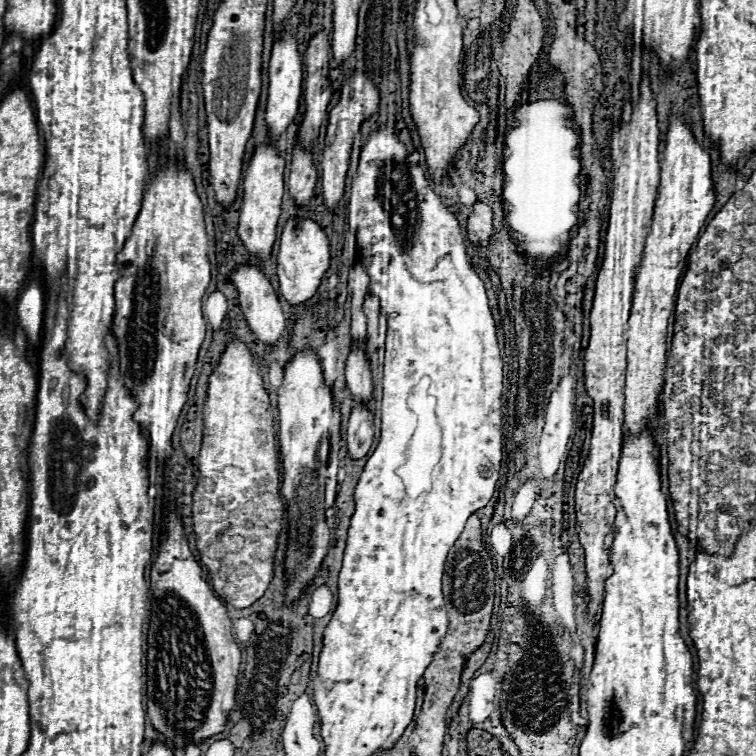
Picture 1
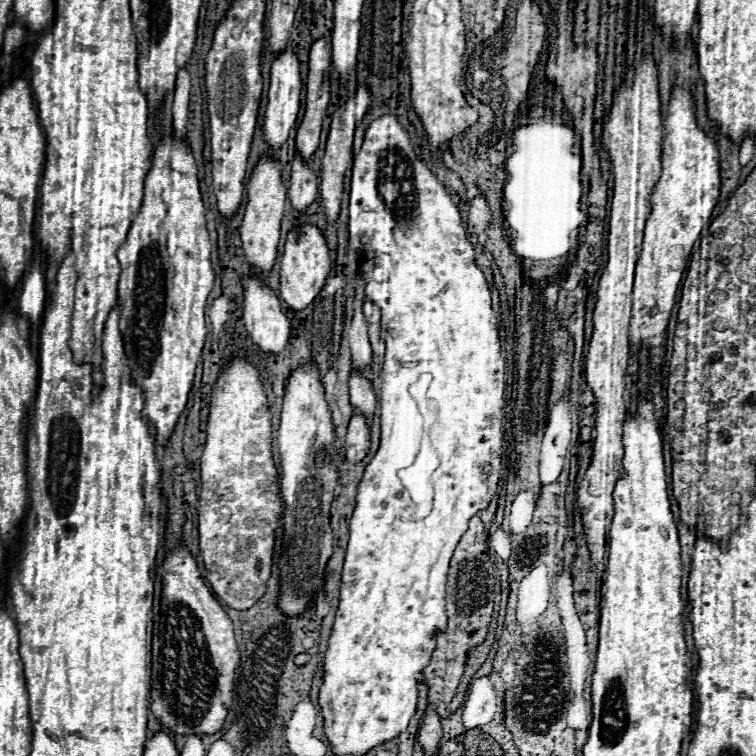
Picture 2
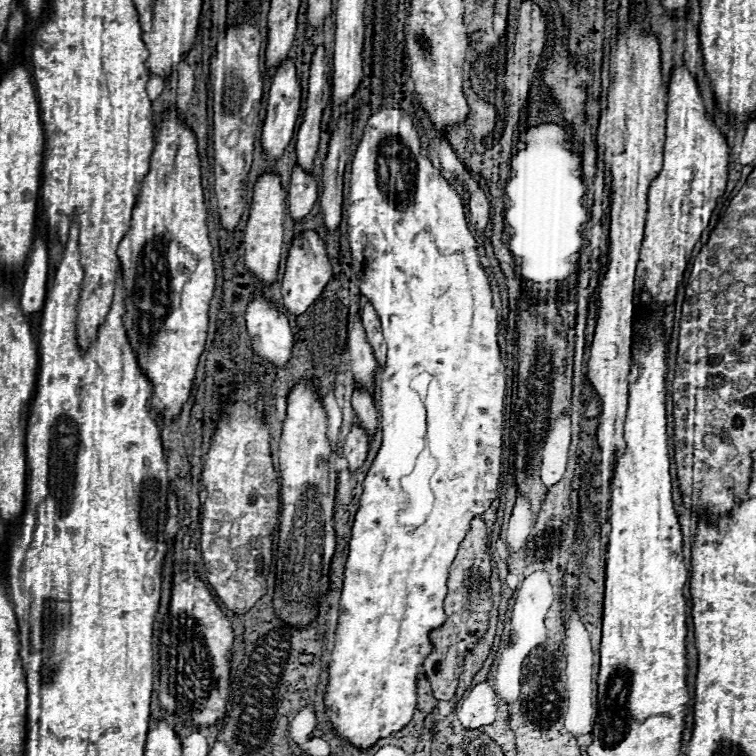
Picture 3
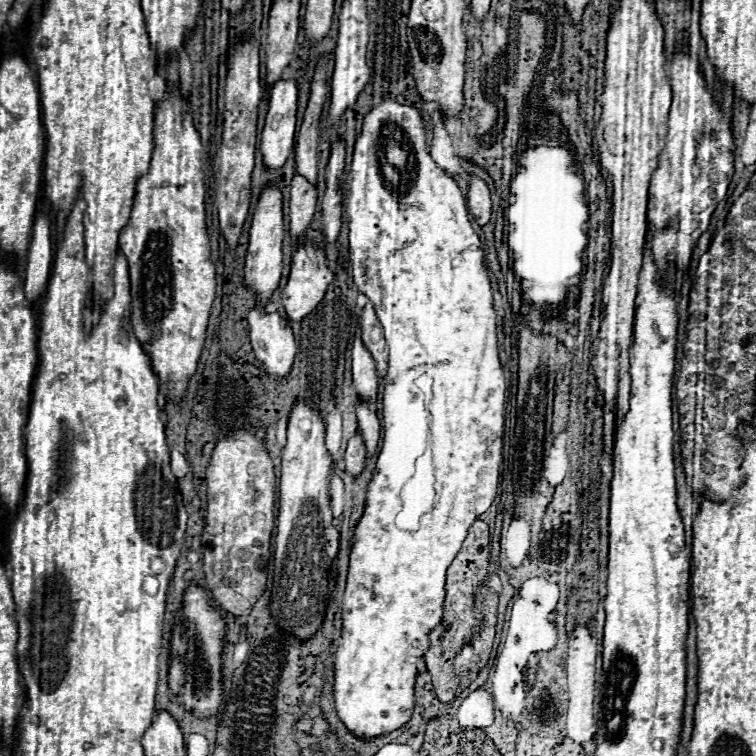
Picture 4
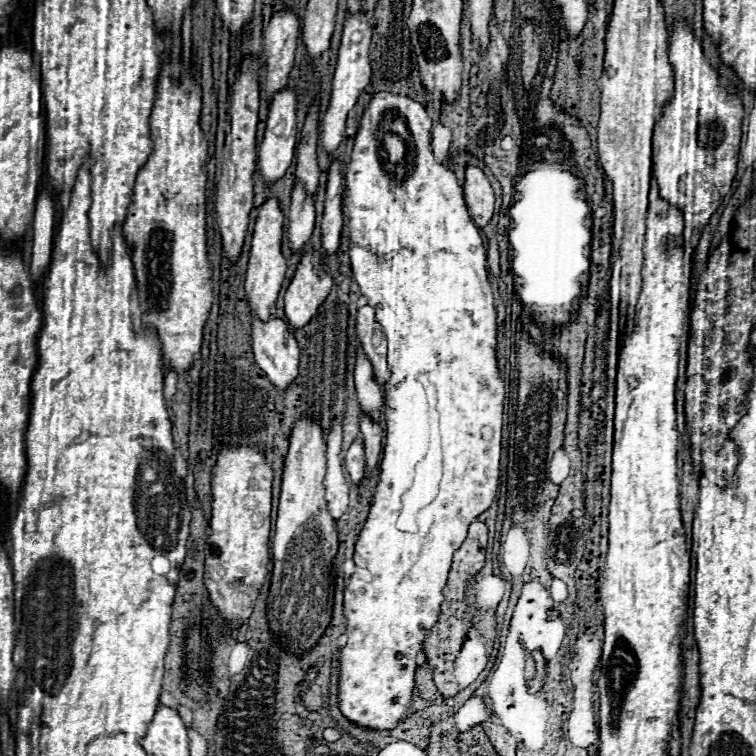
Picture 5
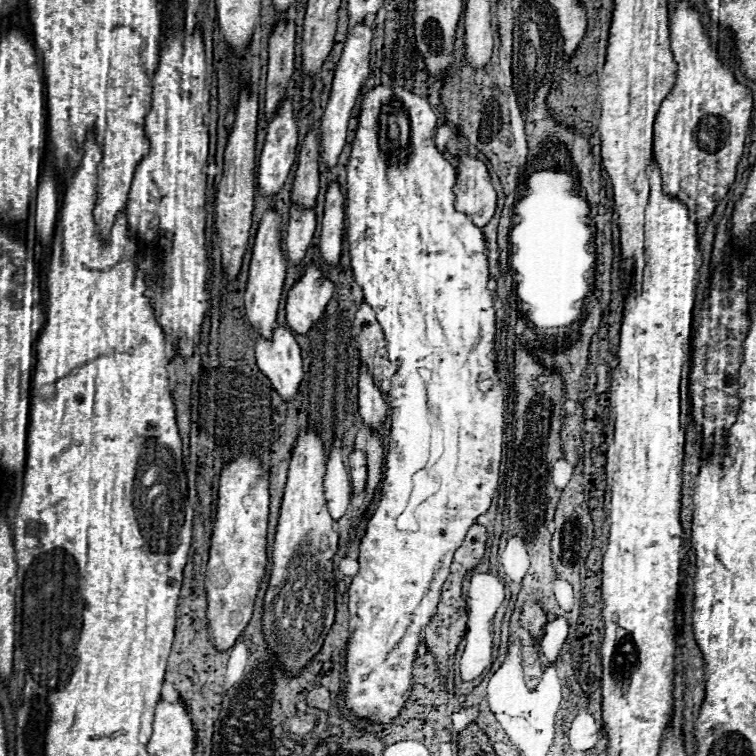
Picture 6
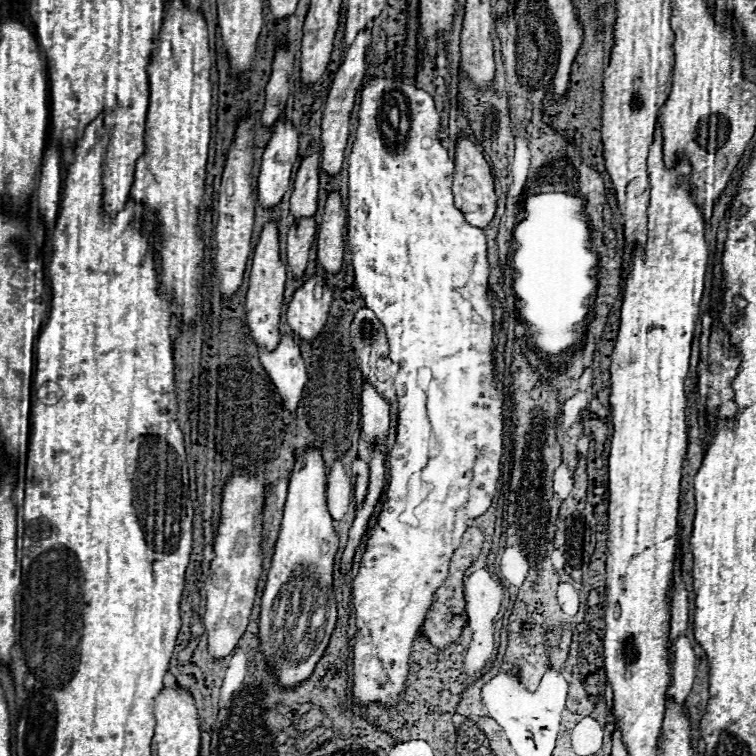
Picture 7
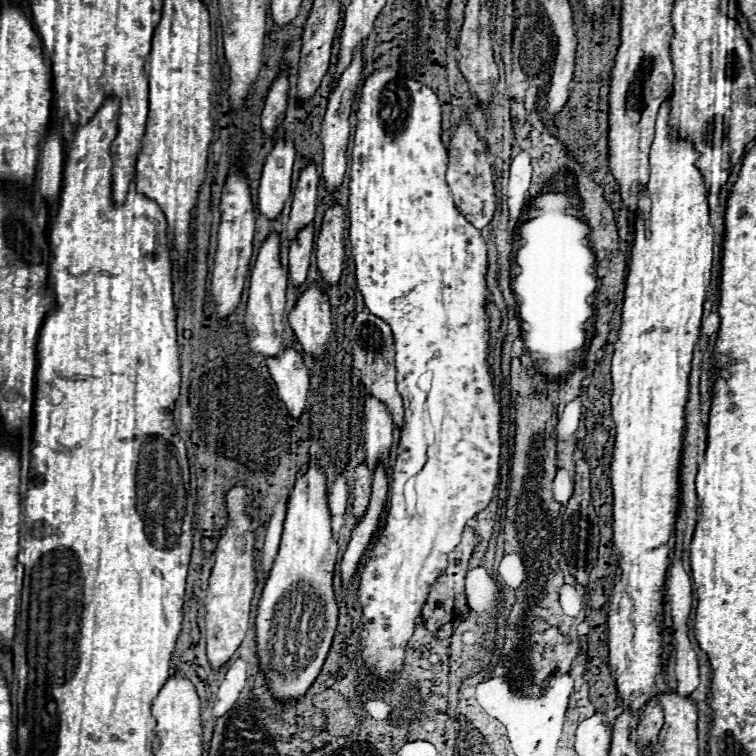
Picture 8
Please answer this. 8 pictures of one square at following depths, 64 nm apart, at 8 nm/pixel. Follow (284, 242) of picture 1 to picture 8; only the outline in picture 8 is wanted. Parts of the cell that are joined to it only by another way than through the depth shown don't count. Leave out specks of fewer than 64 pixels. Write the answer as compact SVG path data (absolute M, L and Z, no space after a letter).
M312 284L298 298L288 318L294 336L302 344L304 352L308 352L312 358L322 358L334 334L328 296L316 284Z

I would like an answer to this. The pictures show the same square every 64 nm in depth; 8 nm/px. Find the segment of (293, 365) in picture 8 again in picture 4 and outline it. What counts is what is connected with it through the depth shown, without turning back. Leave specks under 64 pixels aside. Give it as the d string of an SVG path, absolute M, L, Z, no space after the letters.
M256 306L248 314L250 342L256 358L274 378L286 378L292 370L298 346L288 320L280 314L262 314Z

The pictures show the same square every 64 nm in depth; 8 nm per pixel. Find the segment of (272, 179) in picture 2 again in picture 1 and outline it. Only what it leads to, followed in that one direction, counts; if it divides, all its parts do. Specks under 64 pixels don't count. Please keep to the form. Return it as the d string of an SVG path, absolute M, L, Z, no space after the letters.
M260 144L244 174L242 214L240 214L240 224L238 224L238 236L244 242L248 254L258 262L270 260L272 246L276 242L276 224L282 212L282 196L284 196L284 182L282 182L284 166L286 162L278 156L274 146Z

